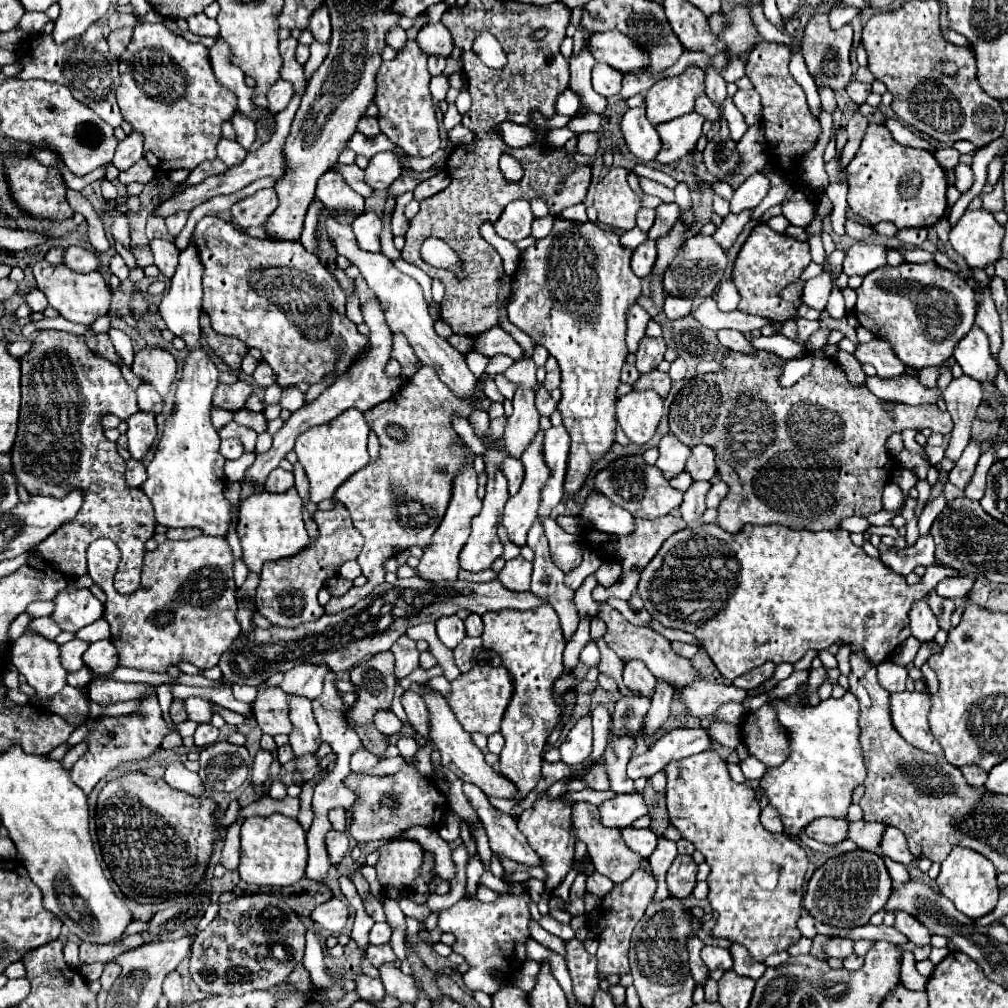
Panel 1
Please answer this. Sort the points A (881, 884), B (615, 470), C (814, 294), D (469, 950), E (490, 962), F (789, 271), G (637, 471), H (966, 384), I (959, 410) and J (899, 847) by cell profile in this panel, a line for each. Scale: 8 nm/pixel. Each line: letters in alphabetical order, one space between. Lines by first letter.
A
B G
C
D E
F
H I
J

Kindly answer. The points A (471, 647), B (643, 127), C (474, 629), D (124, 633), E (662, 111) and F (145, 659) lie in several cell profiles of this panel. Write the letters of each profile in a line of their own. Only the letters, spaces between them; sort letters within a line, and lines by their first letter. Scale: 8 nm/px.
A
B
C
D F
E

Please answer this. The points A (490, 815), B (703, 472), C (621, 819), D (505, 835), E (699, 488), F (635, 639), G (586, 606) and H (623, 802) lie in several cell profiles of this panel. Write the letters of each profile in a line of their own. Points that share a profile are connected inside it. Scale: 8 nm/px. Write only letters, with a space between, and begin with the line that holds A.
A D
B
C H
E
F
G

